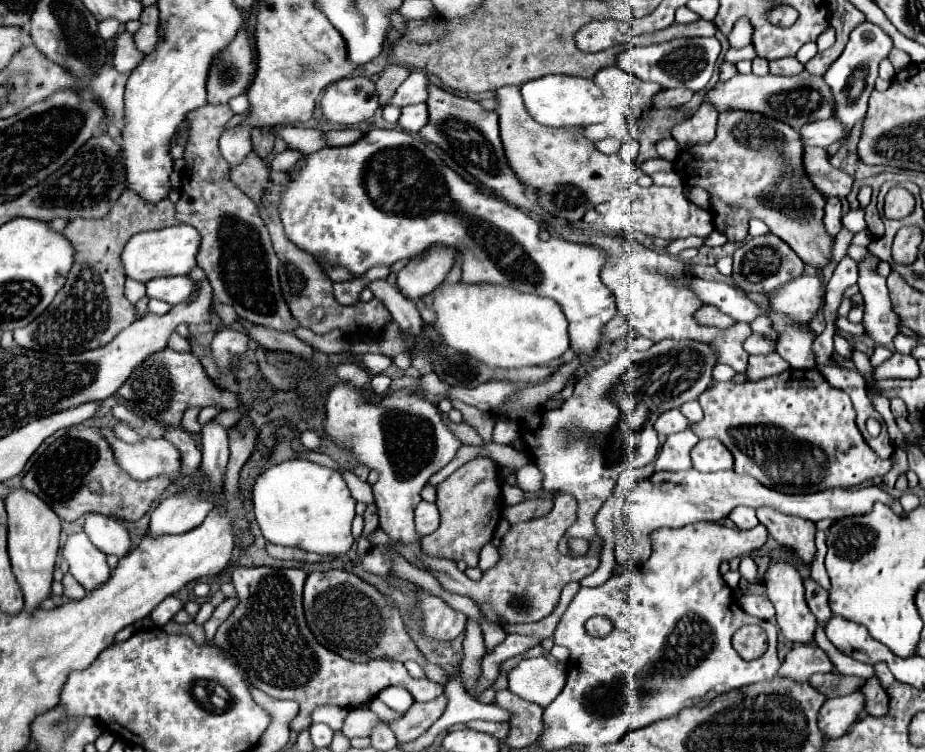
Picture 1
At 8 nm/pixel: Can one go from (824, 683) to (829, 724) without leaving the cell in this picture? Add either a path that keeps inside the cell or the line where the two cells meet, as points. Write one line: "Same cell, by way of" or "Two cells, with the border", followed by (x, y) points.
Two cells, with the border (827, 699), (850, 695), (853, 694), (853, 691), (859, 691)

